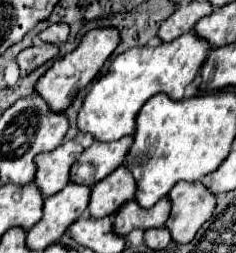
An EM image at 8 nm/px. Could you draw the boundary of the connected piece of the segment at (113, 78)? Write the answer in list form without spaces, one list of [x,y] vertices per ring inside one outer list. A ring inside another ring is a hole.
[[[196,32],[178,36],[172,42],[162,42],[158,46],[138,46],[118,54],[108,72],[94,80],[84,104],[78,112],[80,132],[90,132],[100,142],[118,140],[122,136],[132,136],[136,132],[136,114],[140,106],[154,94],[168,94],[172,100],[182,100],[186,86],[200,74],[200,68],[212,48]]]

